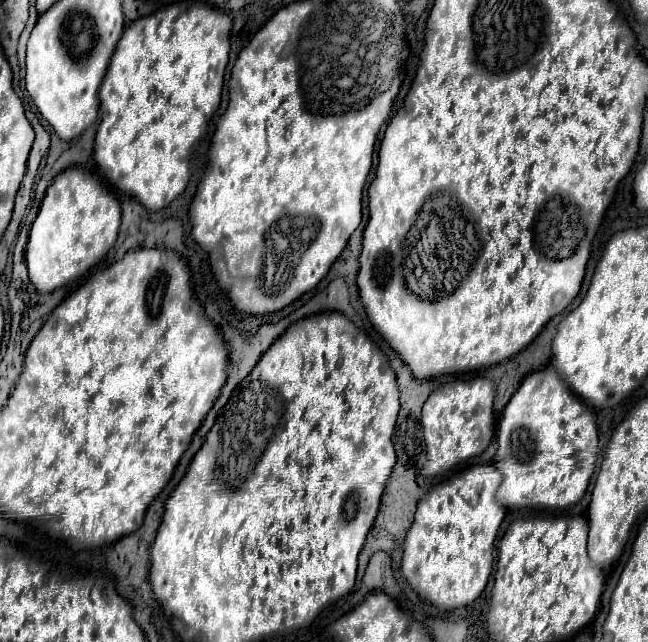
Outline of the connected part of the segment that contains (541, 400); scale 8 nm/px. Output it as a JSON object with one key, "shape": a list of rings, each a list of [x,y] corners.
{"shape":[[[543,368],[529,374],[519,390],[513,394],[505,406],[499,432],[497,432],[497,456],[495,466],[503,474],[503,482],[497,490],[497,500],[505,508],[525,508],[525,506],[571,506],[577,504],[595,472],[597,460],[597,424],[593,412],[565,386],[561,376],[553,368]]]}

